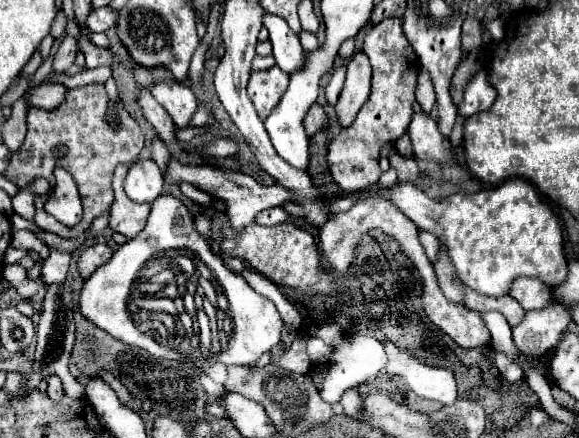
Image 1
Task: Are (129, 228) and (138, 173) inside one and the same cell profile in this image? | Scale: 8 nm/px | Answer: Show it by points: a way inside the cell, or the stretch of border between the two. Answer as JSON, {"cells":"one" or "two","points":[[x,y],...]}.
{"cells":"two","points":[[129,164],[129,169],[124,181],[124,191],[126,192],[126,195],[136,203],[151,204]]}

